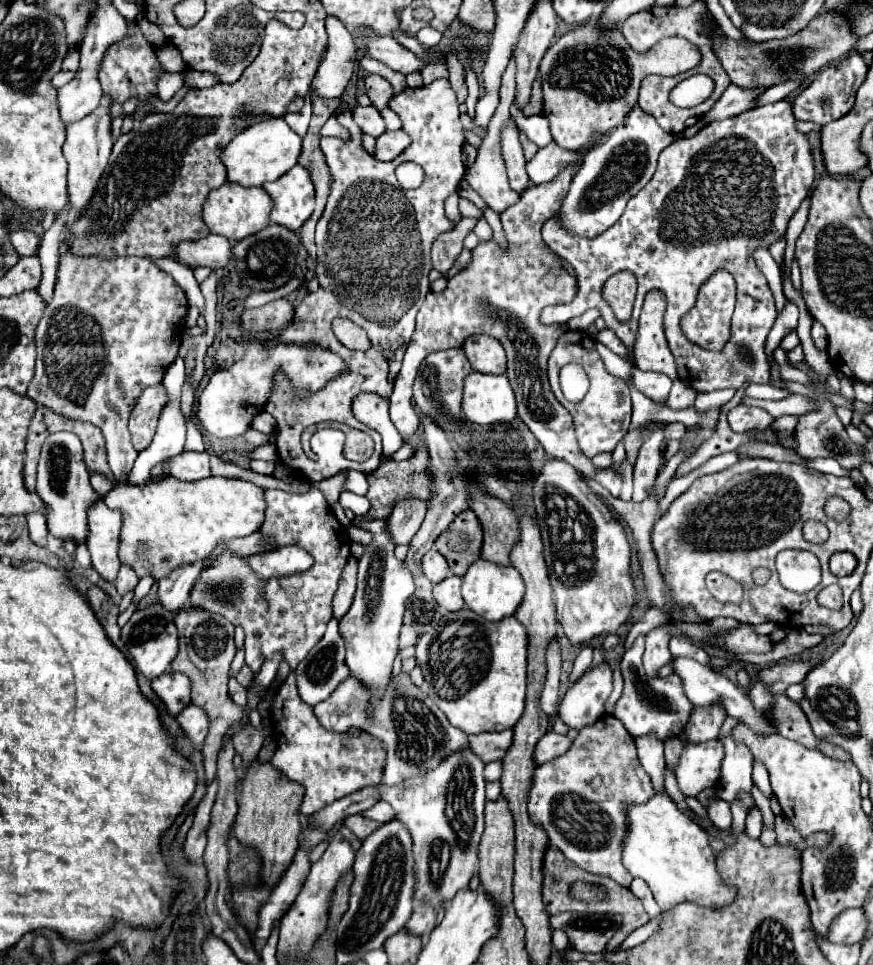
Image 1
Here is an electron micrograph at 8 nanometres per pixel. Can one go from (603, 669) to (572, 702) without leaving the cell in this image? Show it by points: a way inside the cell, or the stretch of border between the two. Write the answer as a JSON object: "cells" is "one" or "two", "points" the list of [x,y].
{"cells":"one","points":[[595,689]]}

